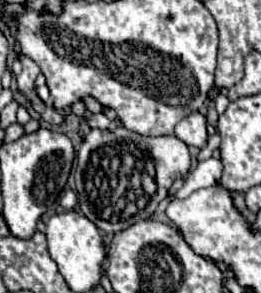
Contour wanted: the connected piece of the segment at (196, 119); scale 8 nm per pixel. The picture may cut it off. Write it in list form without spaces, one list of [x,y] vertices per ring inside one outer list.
[[[193,112],[189,114],[185,120],[181,120],[177,126],[175,126],[175,136],[179,140],[183,140],[187,146],[197,146],[201,148],[203,144],[207,144],[207,120],[203,114],[199,112]]]

